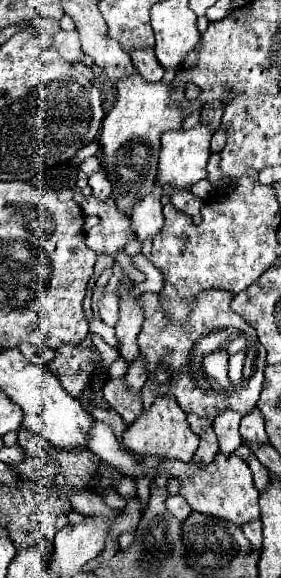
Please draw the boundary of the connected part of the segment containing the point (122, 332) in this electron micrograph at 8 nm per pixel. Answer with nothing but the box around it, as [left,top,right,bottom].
[115,288,143,364]

